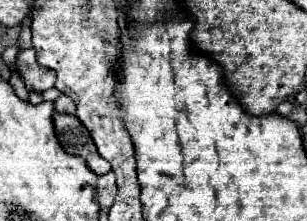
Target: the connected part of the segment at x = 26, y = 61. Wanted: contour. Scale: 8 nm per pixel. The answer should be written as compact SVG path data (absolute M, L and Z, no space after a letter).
M22 49L16 57L16 69L26 85L28 91L36 91L36 93L44 93L46 89L54 87L54 71L50 69L42 69L42 65L36 63L36 51L30 49Z

